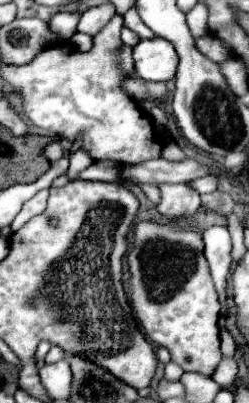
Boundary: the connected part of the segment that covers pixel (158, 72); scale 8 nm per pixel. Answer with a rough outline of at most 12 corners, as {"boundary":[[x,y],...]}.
{"boundary":[[165,38],[133,48],[135,72],[143,80],[171,80],[177,52]]}

